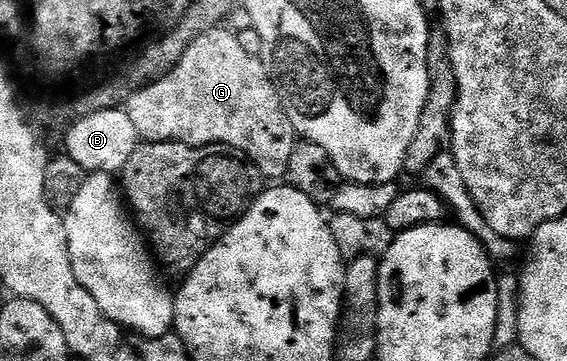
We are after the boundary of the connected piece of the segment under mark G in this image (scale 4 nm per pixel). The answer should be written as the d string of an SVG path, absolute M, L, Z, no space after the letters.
M224 26L211 28L206 34L194 38L174 70L154 83L139 88L128 99L126 110L141 141L161 144L173 140L176 144L189 144L195 148L224 144L247 156L260 171L261 177L268 182L280 182L287 177L290 154L294 154L294 146L298 142L296 128L290 122L269 65L259 56L246 54L237 33Z

